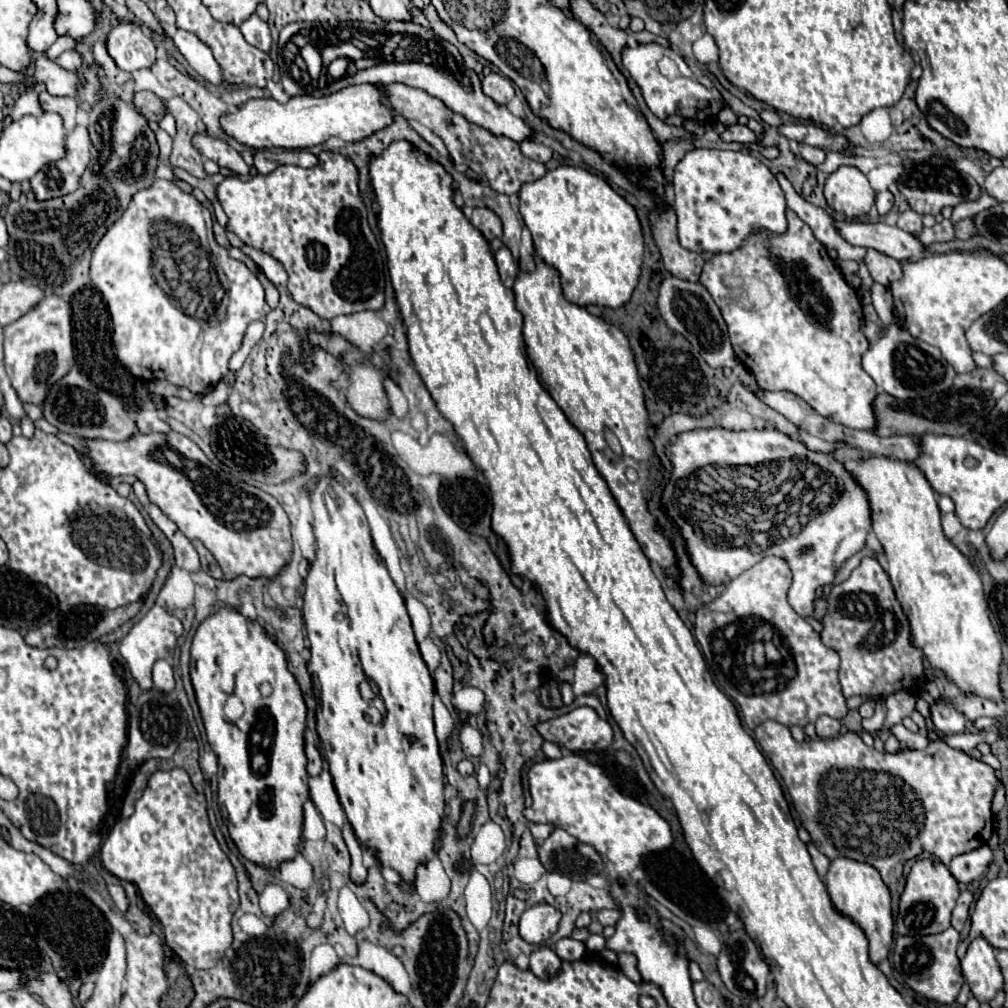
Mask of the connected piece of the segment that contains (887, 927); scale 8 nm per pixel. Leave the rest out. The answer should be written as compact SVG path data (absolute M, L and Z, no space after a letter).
M838 857L830 863L828 875L826 875L826 889L832 899L834 909L838 913L850 917L864 931L864 935L870 943L870 961L874 965L886 961L890 947L892 947L894 919L892 919L892 911L890 911L890 891L888 891L886 883L882 881L880 873L866 863Z

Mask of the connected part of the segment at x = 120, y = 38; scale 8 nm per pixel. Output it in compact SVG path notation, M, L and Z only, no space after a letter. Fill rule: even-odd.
M120 23L114 27L106 41L110 57L124 71L136 71L144 67L152 67L156 61L156 47L150 37L142 33L140 27L132 27L130 23Z

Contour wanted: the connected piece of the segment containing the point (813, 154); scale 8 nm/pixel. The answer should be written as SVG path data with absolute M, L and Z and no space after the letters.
M798 145L798 153L802 155L802 159L804 161L808 161L808 163L812 163L812 165L820 165L820 163L824 163L824 159L826 159L826 153L822 151L822 149L816 149L816 147L812 147L812 145Z

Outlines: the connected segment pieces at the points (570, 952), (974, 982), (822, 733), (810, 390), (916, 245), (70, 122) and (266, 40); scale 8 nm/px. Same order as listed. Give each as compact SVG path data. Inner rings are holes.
M564 937L564 939L560 939L556 943L554 951L564 961L578 961L578 959L582 959L586 955L586 945L582 941L572 939L572 937Z
M982 937L974 939L962 959L962 973L978 1003L988 1003L1002 989L1004 979L994 949Z
M822 715L822 717L818 717L818 721L816 721L816 733L818 733L818 737L822 737L822 739L826 739L826 737L836 737L836 735L840 733L840 721L836 721L836 719L828 717L828 715Z
M788 209L788 231L772 237L768 231L750 235L738 251L718 253L706 261L700 275L700 283L710 291L712 299L722 311L728 325L730 341L736 357L754 373L760 389L766 391L790 391L812 405L820 415L830 417L850 429L874 431L876 417L872 401L876 397L876 383L862 369L860 359L868 349L868 341L862 335L862 305L856 289L852 289L842 273L836 269L834 261L828 257L824 245L814 239L810 227ZM728 277L740 281L742 285L750 279L760 281L760 291L744 285L740 293L738 287L728 287Z
M834 221L836 231L852 245L872 247L882 251L898 261L918 261L926 255L924 245L910 233L904 233L898 227L886 225L884 221L878 223L860 223L860 221Z
M40 93L40 105L44 111L56 111L64 119L64 129L70 133L76 127L78 101L74 97L52 97L50 93Z
M252 15L250 19L246 19L242 25L240 25L240 31L244 35L244 39L254 45L256 49L264 51L264 53L270 53L270 45L272 45L272 37L270 37L270 29L268 25L258 17L258 15Z

